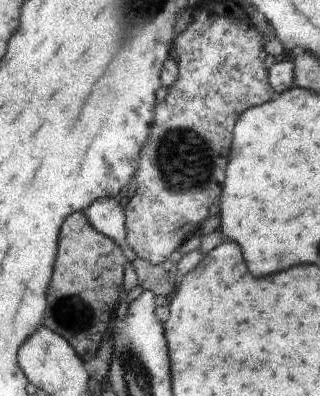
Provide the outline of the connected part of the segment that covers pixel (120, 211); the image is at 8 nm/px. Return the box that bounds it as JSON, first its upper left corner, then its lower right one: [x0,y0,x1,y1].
[84,197,139,260]

